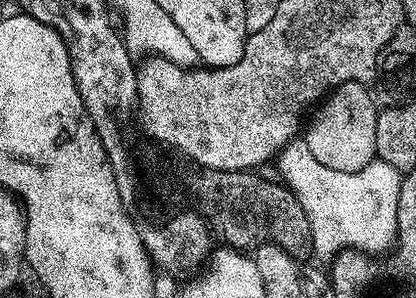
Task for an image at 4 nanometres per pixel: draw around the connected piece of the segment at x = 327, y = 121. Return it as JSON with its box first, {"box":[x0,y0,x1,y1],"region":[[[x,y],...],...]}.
{"box":[303,81,379,173],"region":[[[354,81],[338,85],[316,106],[315,112],[308,118],[307,128],[303,133],[304,143],[311,155],[315,155],[319,163],[323,163],[323,167],[348,173],[359,171],[377,157],[375,123],[378,112],[379,106],[366,86]]]}

